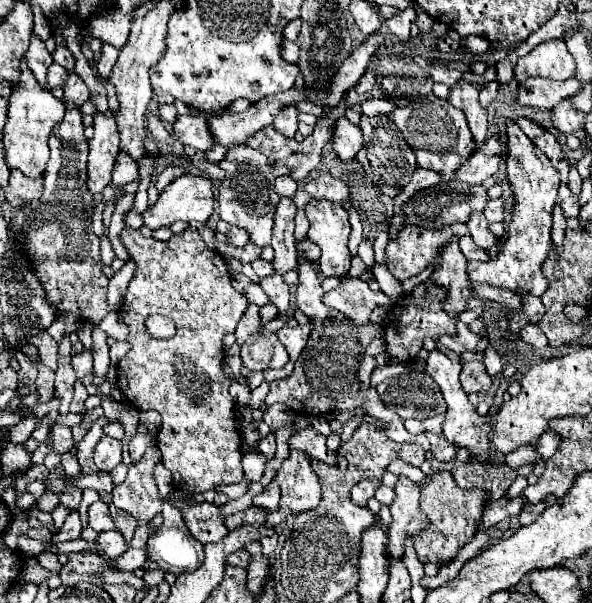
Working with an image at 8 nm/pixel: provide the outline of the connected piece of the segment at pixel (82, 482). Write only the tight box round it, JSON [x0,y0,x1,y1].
[69,472,113,504]

